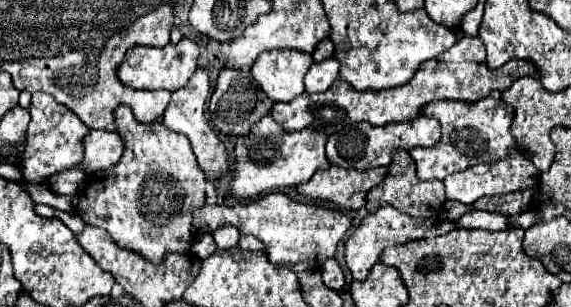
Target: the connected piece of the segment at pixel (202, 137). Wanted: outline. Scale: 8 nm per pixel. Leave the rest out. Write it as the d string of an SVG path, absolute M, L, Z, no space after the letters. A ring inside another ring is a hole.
M198 68L198 70L194 72L192 80L190 80L184 88L172 92L172 102L170 102L170 106L166 108L162 122L166 124L168 130L178 132L178 134L184 134L184 136L190 140L192 150L194 150L194 154L196 154L196 158L198 158L198 166L200 166L202 172L206 174L206 180L218 182L218 180L222 180L224 176L228 176L230 166L228 166L228 150L226 150L226 146L222 144L222 140L216 136L216 132L210 128L210 124L208 124L208 120L206 120L206 114L204 114L204 106L206 106L208 96L210 96L208 72L204 72L202 68Z

